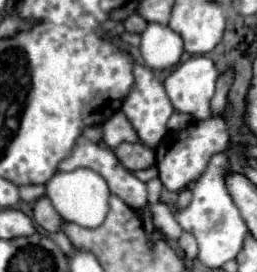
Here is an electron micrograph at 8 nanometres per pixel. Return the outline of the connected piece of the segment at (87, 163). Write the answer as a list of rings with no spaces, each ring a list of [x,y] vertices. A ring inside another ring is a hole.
[[[77,139],[73,147],[73,155],[61,161],[59,171],[75,171],[77,167],[87,167],[87,169],[97,171],[109,183],[111,193],[121,197],[129,207],[141,209],[147,205],[145,183],[135,179],[133,173],[129,173],[119,163],[115,153],[111,153],[107,147]]]

